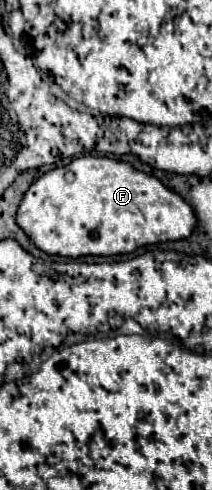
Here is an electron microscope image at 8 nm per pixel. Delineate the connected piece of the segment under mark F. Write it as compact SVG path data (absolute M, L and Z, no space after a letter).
M80 156L40 176L24 194L16 220L36 248L66 258L130 254L140 246L188 238L196 226L194 210L158 178L100 156Z

